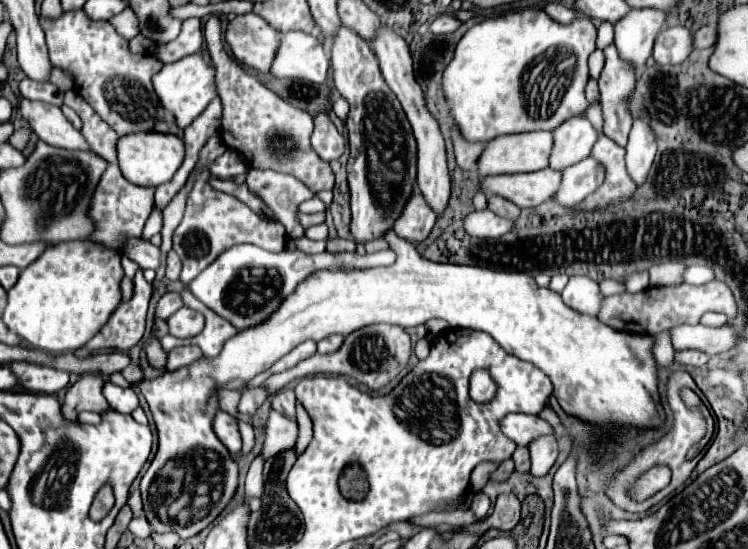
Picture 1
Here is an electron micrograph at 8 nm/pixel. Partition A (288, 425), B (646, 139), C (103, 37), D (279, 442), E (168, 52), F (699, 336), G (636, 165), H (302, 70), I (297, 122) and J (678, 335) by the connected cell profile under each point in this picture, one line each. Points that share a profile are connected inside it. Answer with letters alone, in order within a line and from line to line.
A D
B G
C
E
F J
H
I

